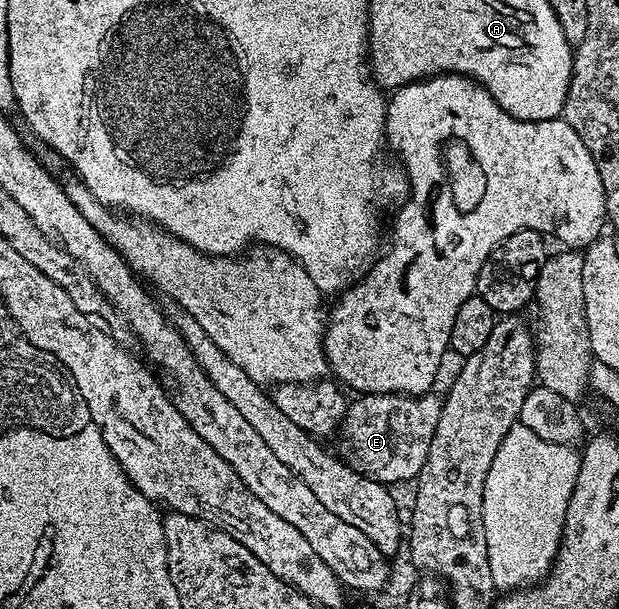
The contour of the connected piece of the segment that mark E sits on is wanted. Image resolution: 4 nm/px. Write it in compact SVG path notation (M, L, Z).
M428 393L425 395L364 395L360 394L358 397L352 398L347 405L347 412L343 414L343 421L341 424L341 436L347 442L347 451L355 458L353 460L353 467L360 474L367 476L377 482L385 479L404 479L409 475L414 475L415 471L419 470L419 464L423 463L424 455L427 453L427 442L431 437L431 433L435 428L436 415L443 410L443 400L435 393Z

